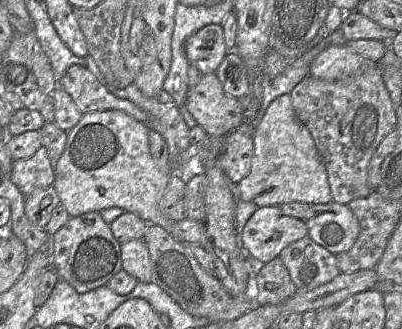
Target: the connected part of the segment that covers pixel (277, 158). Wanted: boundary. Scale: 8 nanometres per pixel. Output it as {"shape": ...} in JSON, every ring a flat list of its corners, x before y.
{"shape":[[290,94,277,97,254,129,250,171,234,188,237,201,252,202,259,208,292,202,327,204,333,200,326,167,311,133,295,113]]}

